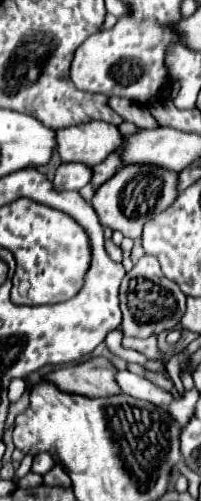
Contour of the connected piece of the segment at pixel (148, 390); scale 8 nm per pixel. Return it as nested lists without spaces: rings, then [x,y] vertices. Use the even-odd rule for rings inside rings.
[[[119,370],[115,374],[115,380],[121,388],[121,392],[133,396],[133,398],[139,398],[139,400],[147,400],[147,402],[153,402],[157,406],[169,406],[171,404],[171,394],[159,386],[155,386],[153,382],[149,382],[147,378],[143,376],[137,376],[137,374],[131,374],[127,370]],[[125,386],[125,390],[123,390]]]

